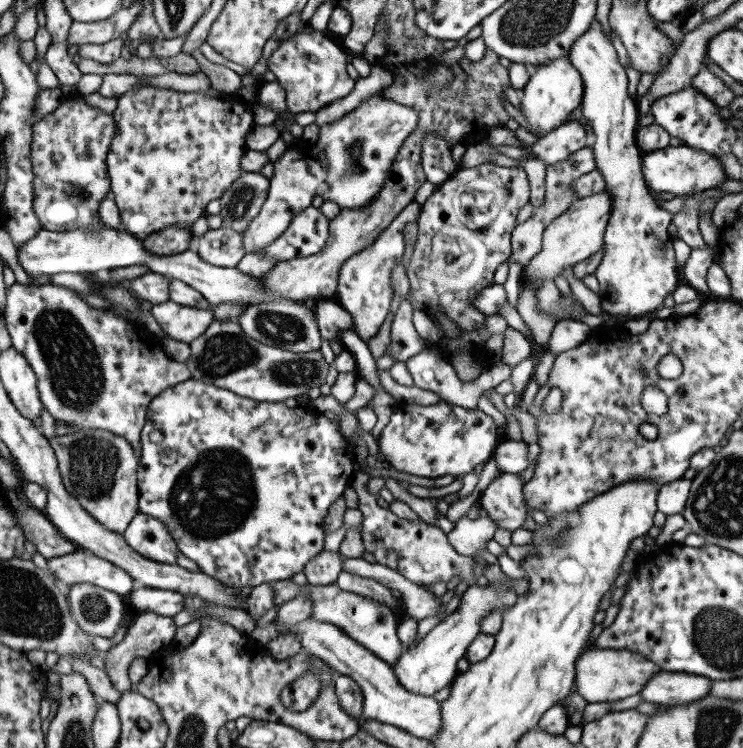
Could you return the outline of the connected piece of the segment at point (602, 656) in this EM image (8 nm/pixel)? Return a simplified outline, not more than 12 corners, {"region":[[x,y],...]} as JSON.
{"region":[[585,648],[573,692],[587,704],[639,694],[659,673],[637,652]]}

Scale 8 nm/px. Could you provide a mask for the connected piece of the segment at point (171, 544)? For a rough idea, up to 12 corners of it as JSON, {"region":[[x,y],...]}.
{"region":[[138,512],[122,535],[141,556],[176,564],[161,521]]}

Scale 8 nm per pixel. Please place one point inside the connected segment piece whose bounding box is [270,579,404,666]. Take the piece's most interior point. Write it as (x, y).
(372, 625)

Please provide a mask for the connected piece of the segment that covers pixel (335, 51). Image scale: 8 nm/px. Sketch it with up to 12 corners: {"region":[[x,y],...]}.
{"region":[[308,26],[265,59],[291,114],[344,98],[355,80],[334,37]]}

